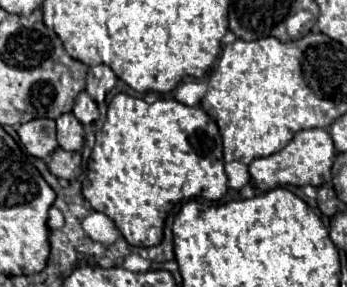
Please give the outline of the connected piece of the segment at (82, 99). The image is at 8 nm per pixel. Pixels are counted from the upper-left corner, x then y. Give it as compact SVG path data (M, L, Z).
M82 91L82 93L76 97L76 101L74 101L74 111L72 111L72 113L76 115L76 119L78 119L84 127L90 125L90 123L94 123L94 121L100 117L96 103L88 97L86 91Z

